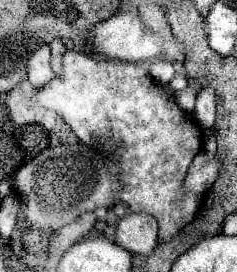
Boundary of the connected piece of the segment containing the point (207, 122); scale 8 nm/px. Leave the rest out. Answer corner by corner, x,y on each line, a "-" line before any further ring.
201,88
195,102
195,116
201,126
213,128
215,122
215,92
213,88

